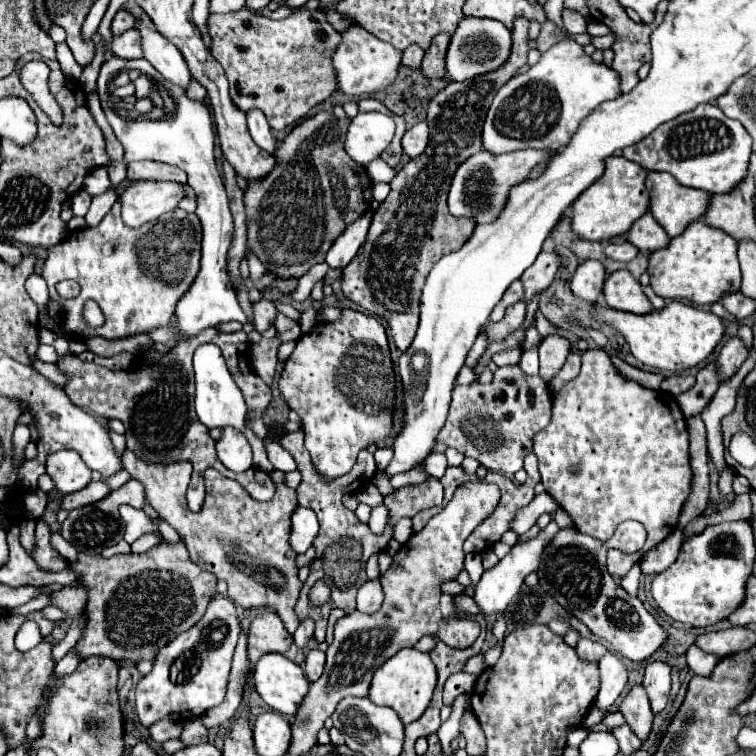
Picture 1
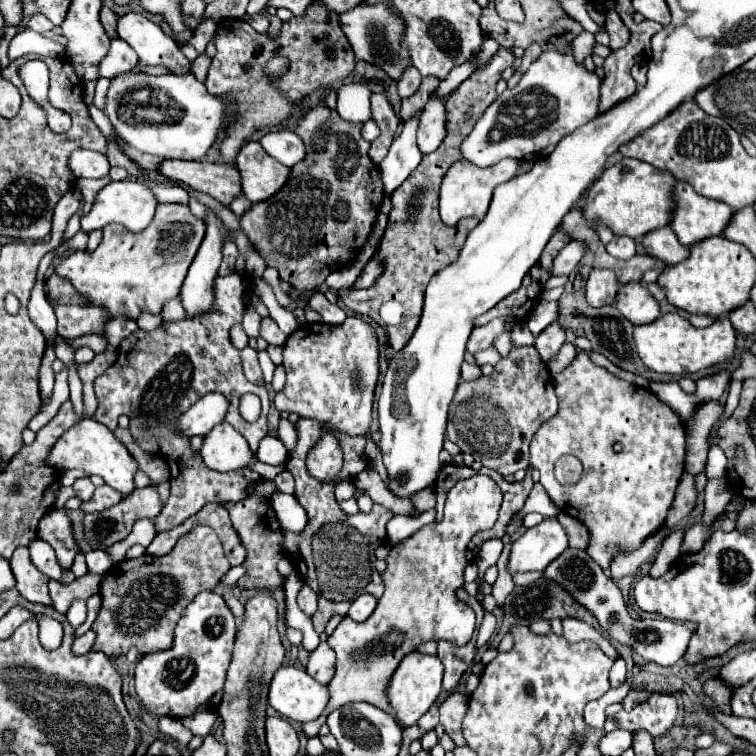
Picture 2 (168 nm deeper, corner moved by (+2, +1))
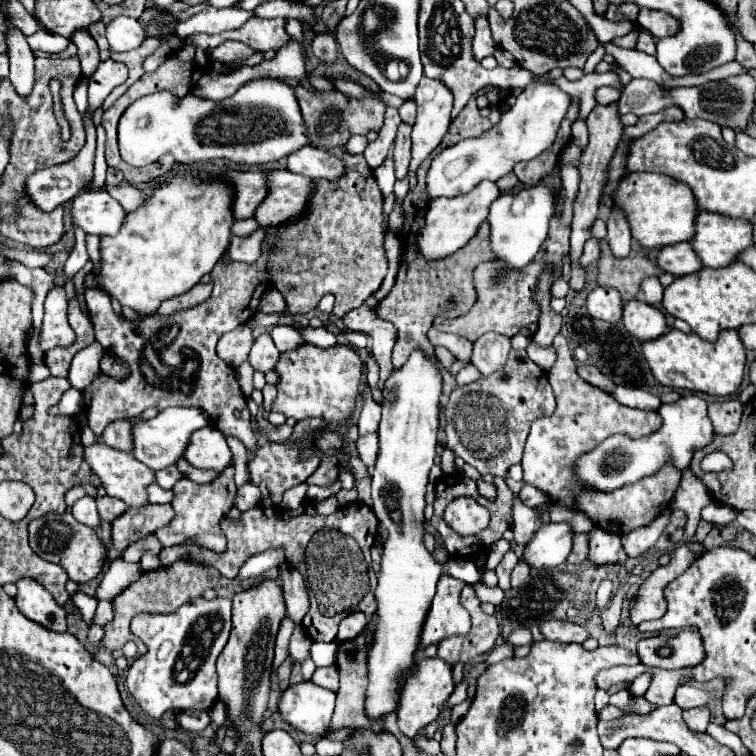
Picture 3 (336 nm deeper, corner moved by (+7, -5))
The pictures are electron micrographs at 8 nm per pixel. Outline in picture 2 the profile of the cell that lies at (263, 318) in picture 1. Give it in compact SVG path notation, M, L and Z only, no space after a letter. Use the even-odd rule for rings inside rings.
M263 317L261 319L259 337L263 337L267 343L273 343L273 345L283 345L287 341L287 335L279 329L279 325L275 323L273 317Z

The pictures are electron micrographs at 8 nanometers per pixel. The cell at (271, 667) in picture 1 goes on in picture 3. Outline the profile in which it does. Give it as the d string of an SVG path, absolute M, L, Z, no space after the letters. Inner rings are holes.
M310 681L290 685L278 705L278 713L298 731L306 735L324 737L332 733L332 713L334 713L336 693L318 687Z

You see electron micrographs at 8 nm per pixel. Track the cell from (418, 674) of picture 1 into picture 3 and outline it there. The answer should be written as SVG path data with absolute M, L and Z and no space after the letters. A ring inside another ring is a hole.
M440 657L434 659L418 659L418 669L416 673L408 679L408 683L404 685L402 697L400 697L400 707L398 707L398 725L400 731L414 739L418 735L418 731L422 731L426 725L430 725L432 721L438 719L442 707L446 705L448 697L454 691L454 679L452 679L452 667L442 661Z

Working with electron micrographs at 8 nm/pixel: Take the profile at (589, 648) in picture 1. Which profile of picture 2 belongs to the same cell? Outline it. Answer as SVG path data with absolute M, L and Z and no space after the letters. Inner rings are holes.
M573 617L563 619L563 637L565 637L569 643L593 641L593 643L599 645L607 656L613 659L618 658L616 649L607 638L603 637L603 633L599 633L597 629L593 629L593 627L587 625L585 621L579 621L579 619L573 619Z

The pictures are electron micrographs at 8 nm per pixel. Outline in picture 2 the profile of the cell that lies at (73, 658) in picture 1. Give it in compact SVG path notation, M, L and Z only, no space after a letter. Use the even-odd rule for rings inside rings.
M87 631L85 635L81 635L81 637L77 637L73 641L73 653L75 655L85 655L87 651L91 651L93 641L95 641L95 633L93 631Z

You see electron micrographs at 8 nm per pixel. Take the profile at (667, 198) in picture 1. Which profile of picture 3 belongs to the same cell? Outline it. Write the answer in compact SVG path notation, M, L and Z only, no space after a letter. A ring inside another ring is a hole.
M700 211L696 219L696 235L690 243L704 267L728 267L754 243L752 223L748 219L728 219L726 215Z

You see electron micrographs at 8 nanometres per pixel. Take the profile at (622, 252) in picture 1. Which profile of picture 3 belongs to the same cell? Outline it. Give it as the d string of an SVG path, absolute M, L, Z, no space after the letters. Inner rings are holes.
M612 209L610 215L608 215L608 237L606 241L610 243L612 247L612 253L616 257L626 257L628 251L630 251L630 225L628 225L628 219L626 215L620 211L620 209Z

